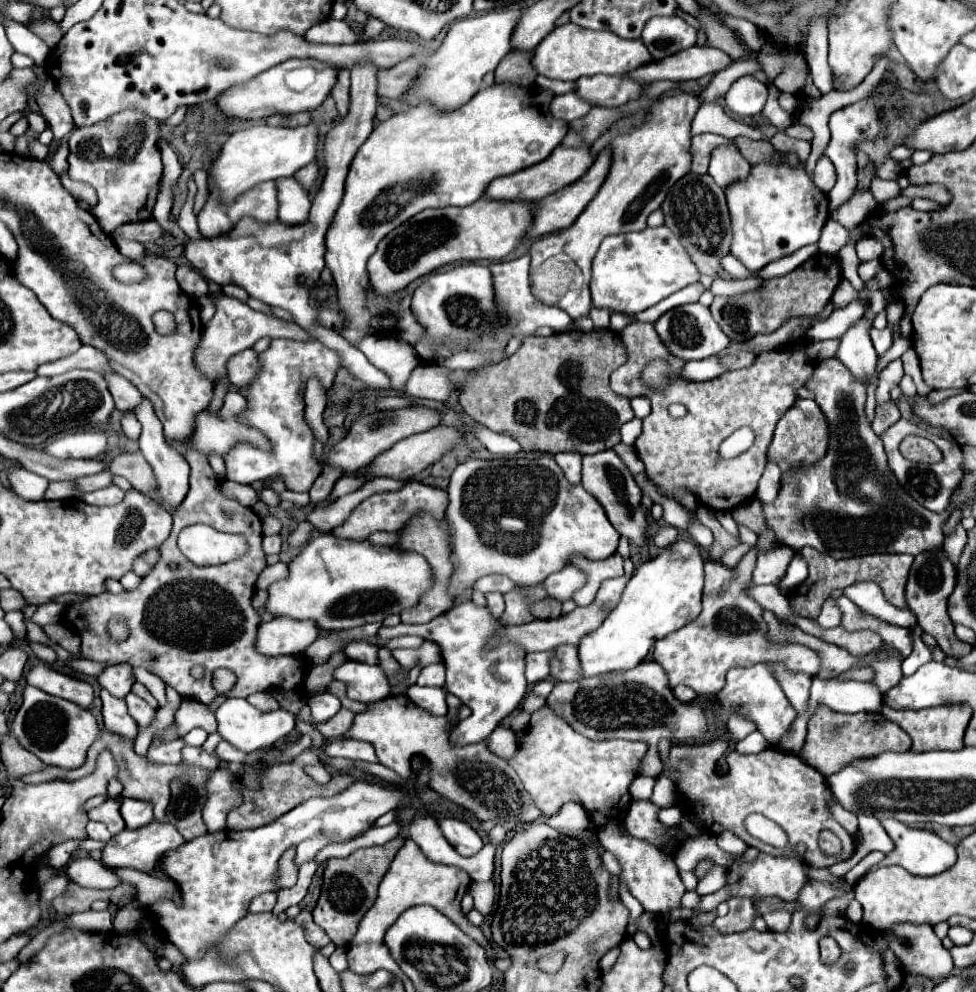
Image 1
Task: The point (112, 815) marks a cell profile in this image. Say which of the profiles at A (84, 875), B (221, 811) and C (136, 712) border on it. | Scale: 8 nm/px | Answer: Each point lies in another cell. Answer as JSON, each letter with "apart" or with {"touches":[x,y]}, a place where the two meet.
{"A":"apart","B":"apart","C":"apart"}

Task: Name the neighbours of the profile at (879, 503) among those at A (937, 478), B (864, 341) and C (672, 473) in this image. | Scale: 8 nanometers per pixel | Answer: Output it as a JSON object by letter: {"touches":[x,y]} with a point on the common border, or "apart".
{"A":{"touches":[901,485]},"B":{"touches":[850,372]},"C":{"touches":[812,374]}}

